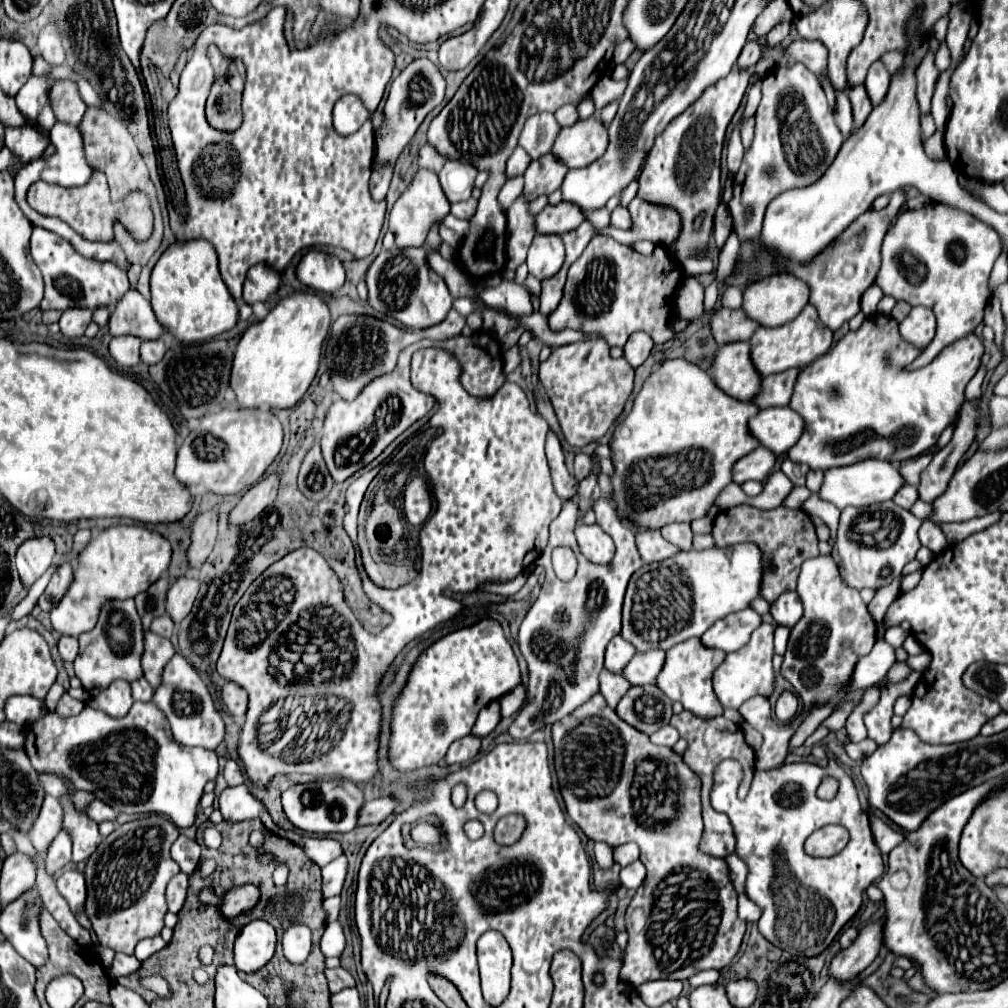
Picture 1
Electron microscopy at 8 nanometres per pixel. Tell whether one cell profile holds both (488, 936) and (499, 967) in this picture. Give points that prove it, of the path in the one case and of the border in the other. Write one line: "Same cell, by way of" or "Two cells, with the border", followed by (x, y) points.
Same cell, by way of (499, 958)

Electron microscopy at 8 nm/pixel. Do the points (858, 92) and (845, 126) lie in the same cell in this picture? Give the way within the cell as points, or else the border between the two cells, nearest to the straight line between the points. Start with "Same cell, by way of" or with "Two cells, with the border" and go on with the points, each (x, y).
Two cells, with the border (847, 89), (853, 114), (853, 128), (850, 134)

